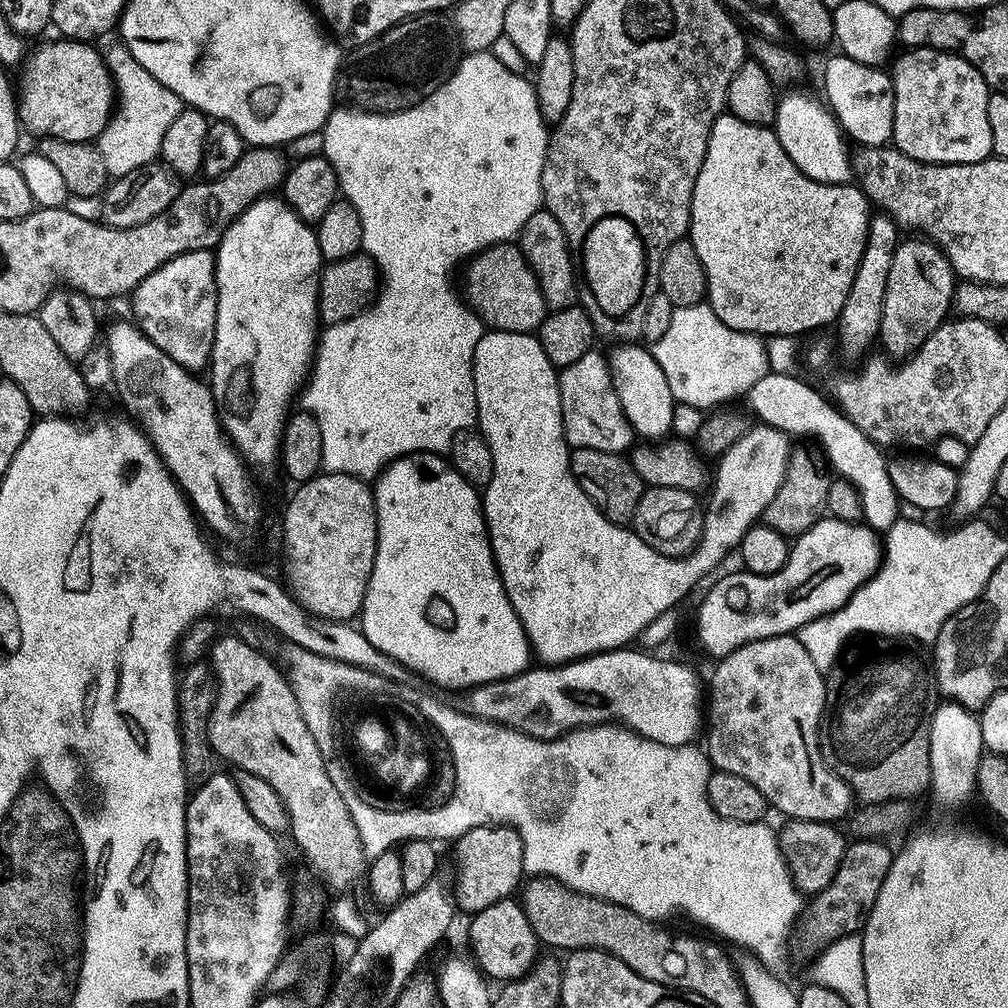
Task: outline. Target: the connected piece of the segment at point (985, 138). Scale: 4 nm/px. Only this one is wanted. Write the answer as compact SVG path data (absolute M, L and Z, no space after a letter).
M909 48L890 68L894 90L891 143L924 164L969 164L992 156L990 122L986 119L989 86L984 75L955 52Z

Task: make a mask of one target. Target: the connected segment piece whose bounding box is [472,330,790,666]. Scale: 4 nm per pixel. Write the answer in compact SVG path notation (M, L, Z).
M485 331L484 337L478 342L478 346L474 350L472 385L476 395L478 431L490 446L490 458L492 459L492 477L490 482L482 489L484 522L488 525L488 541L492 543L492 557L496 559L496 568L500 571L500 581L503 582L506 594L510 598L510 606L514 606L514 610L524 627L524 633L528 635L528 643L535 659L537 656L540 659L537 661L543 662L548 666L567 664L570 660L581 660L584 656L592 656L596 652L610 652L614 648L623 648L631 645L639 637L643 628L650 626L650 622L654 622L654 618L658 618L658 614L675 609L677 607L675 604L703 576L710 575L731 552L733 555L739 549L742 538L751 530L752 525L763 517L766 506L770 506L770 502L774 502L774 498L782 491L786 484L788 457L790 455L790 447L788 448L790 437L788 433L780 432L769 424L753 423L748 431L742 434L742 438L738 438L738 442L734 442L734 446L730 446L730 450L726 450L724 455L719 457L717 464L720 465L717 466L716 472L714 468L714 479L710 484L710 489L712 488L712 501L706 504L704 525L702 526L699 544L686 556L663 556L658 554L658 550L646 546L646 542L642 542L642 538L638 538L638 534L633 532L631 527L610 522L597 510L594 502L590 502L590 498L586 498L582 486L576 484L574 474L568 465L570 449L564 437L564 427L562 426L562 404L560 402L558 370L546 358L546 352L542 350L540 341L535 335L527 332Z

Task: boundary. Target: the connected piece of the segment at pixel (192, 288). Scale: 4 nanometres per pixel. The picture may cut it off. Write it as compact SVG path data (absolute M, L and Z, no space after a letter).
M194 250L186 254L178 254L178 258L170 258L154 274L142 278L137 288L130 293L132 312L135 323L141 332L161 348L174 362L189 370L207 369L212 358L212 343L216 329L216 257L209 250Z

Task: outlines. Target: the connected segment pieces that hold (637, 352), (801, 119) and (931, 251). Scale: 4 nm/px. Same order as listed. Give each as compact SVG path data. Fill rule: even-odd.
M620 342L613 348L616 349L606 356L608 369L614 382L614 394L618 394L618 402L622 402L633 433L644 442L663 441L672 432L677 403L672 397L670 382L666 382L666 374L662 374L662 366L658 366L651 351L639 343Z
M792 90L789 96L781 95L776 106L774 131L782 150L790 154L794 166L814 182L846 184L853 179L852 157L845 133L823 99L815 100L804 92Z
M904 238L894 250L894 263L890 266L890 278L886 278L886 302L882 306L882 322L878 344L889 357L907 358L938 330L938 326L949 319L953 307L952 296L956 293L958 277L950 266L946 254L928 238Z

